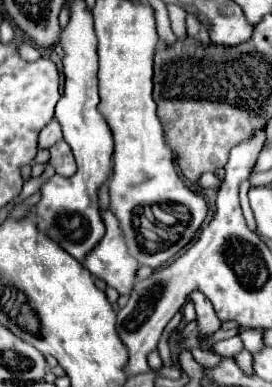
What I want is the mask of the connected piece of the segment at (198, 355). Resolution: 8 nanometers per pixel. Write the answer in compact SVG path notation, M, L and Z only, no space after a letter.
M195 348L191 350L193 358L197 363L204 367L213 368L216 366L210 366L213 363L213 355L203 349Z

